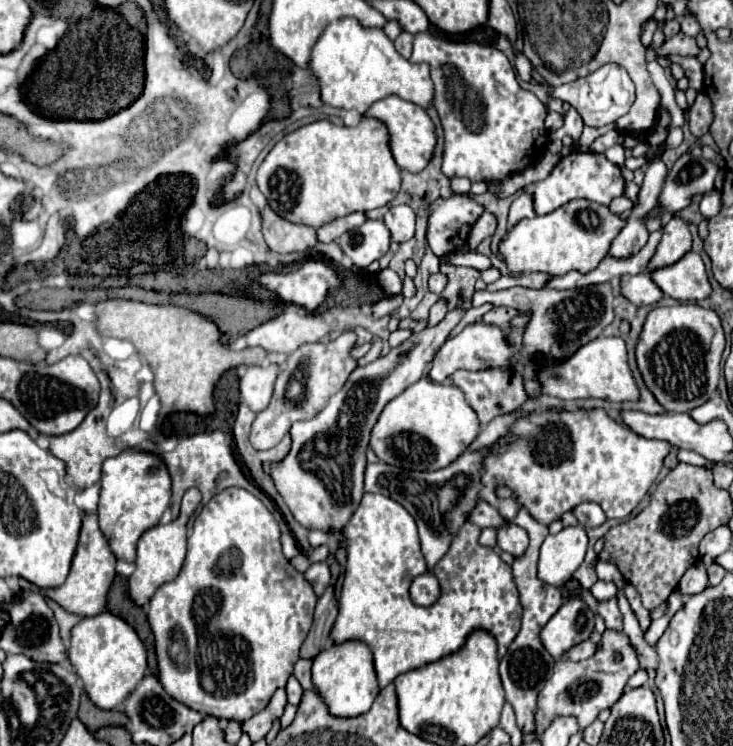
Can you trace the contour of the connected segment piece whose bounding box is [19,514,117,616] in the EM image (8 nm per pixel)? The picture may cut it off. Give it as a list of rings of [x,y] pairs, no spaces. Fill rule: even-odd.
[[[85,514],[83,524],[81,524],[79,542],[77,542],[77,552],[73,556],[73,564],[71,564],[67,580],[57,588],[47,588],[47,590],[41,588],[39,590],[37,586],[33,586],[21,578],[19,586],[25,592],[41,592],[43,596],[55,600],[67,612],[73,612],[79,616],[95,616],[105,606],[109,586],[115,578],[115,562],[117,562],[117,558],[113,556],[113,550],[109,548],[109,542],[105,540],[105,534],[101,532],[101,528],[97,524],[97,514]]]

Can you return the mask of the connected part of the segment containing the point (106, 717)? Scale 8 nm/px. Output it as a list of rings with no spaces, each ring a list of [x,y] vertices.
[[[85,692],[81,694],[81,706],[79,706],[79,720],[91,730],[99,730],[103,726],[125,726],[127,724],[127,716],[121,710],[101,710],[97,708],[89,696],[85,696]]]

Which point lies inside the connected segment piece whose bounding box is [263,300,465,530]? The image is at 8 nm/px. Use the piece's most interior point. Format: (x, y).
(321, 479)

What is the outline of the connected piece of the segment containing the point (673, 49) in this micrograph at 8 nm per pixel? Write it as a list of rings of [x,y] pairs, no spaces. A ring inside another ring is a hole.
[[[679,32],[677,36],[673,36],[671,40],[665,40],[661,46],[663,54],[679,54],[683,58],[695,58],[699,54],[699,46],[695,42],[695,38],[685,36],[683,32]]]

